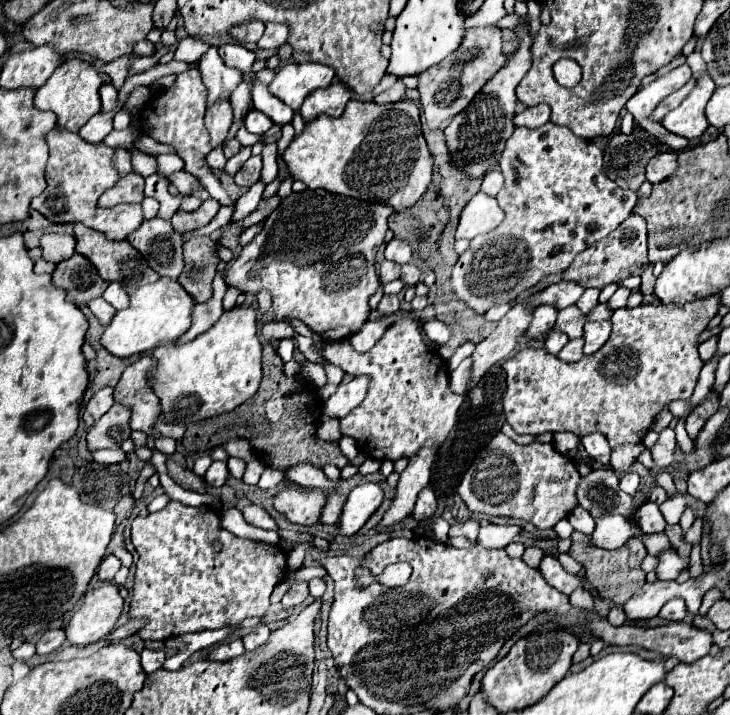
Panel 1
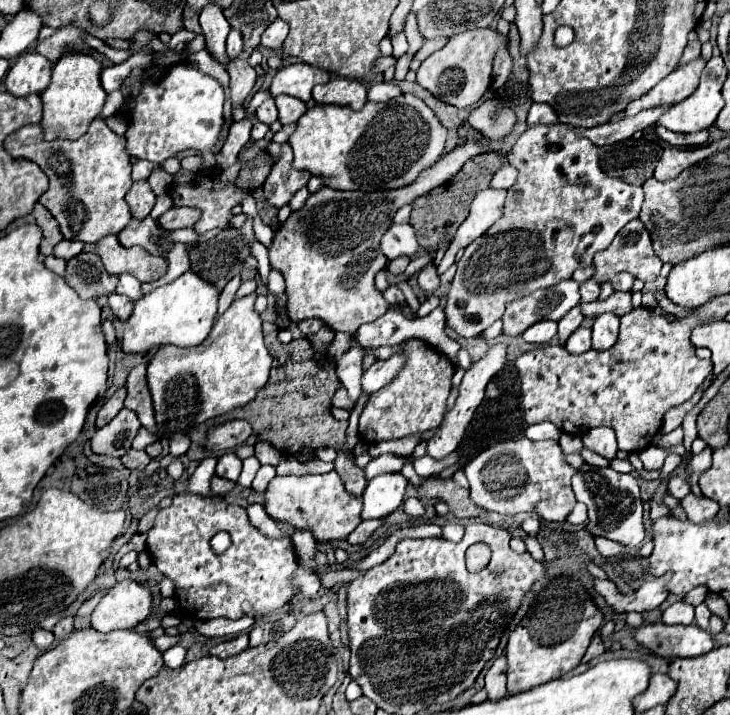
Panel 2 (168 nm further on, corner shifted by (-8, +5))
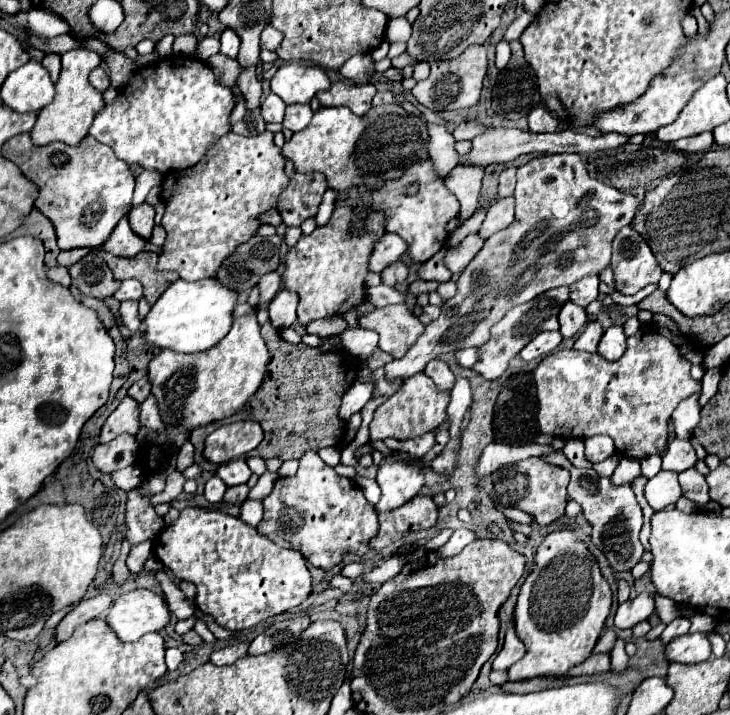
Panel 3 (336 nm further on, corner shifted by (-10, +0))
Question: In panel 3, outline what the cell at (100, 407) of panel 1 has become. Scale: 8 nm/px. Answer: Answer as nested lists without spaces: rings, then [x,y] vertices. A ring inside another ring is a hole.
[[[125,396],[123,402],[117,406],[117,410],[105,420],[103,430],[101,430],[101,444],[107,444],[115,436],[121,436],[121,434],[137,436],[139,428],[141,428],[139,404],[133,398]]]

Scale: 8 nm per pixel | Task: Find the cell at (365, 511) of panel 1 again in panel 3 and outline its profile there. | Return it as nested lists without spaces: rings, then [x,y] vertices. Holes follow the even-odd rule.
[[[395,450],[393,456],[385,458],[379,464],[377,474],[377,482],[383,492],[379,504],[375,506],[377,514],[399,508],[409,498],[417,496],[421,486],[425,484],[423,468],[425,466],[419,462],[419,458],[403,454],[401,450]]]

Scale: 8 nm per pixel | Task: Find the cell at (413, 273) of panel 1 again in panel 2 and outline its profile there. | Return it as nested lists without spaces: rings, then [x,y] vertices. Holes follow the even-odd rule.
[[[429,263],[417,273],[417,283],[423,291],[435,291],[439,287],[439,275],[435,271],[435,265]]]

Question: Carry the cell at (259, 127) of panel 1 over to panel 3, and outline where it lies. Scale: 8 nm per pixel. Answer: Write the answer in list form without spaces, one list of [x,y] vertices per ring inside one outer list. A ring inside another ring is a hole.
[[[269,94],[265,98],[265,102],[261,104],[261,114],[263,114],[265,122],[281,122],[283,114],[285,114],[285,102],[279,96]]]

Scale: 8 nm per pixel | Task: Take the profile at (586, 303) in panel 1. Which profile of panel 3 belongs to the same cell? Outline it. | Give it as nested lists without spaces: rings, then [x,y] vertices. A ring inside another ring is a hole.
[[[585,276],[583,280],[577,280],[569,288],[571,302],[575,302],[581,308],[587,308],[587,304],[597,298],[597,294],[599,294],[597,288],[599,288],[599,276]]]

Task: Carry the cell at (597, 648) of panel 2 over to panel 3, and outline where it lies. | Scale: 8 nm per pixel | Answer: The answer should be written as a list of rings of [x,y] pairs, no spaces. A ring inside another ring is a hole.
[[[593,654],[593,656],[589,656],[589,660],[571,668],[563,676],[591,676],[591,674],[601,674],[607,670],[609,670],[609,656],[607,654]]]

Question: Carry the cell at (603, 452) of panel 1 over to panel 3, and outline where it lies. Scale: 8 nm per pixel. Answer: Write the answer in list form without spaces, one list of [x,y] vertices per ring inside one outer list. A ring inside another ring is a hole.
[[[591,436],[585,440],[585,458],[595,464],[615,454],[615,444],[609,436]]]

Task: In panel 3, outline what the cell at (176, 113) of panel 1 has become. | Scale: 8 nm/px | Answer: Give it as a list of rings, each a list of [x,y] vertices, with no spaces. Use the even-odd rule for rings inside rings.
[[[165,58],[151,66],[137,68],[137,72],[131,76],[129,84],[119,90],[113,104],[105,104],[103,110],[97,112],[89,134],[111,146],[115,156],[123,160],[127,166],[139,164],[143,170],[155,170],[155,172],[171,172],[171,170],[185,170],[197,164],[205,150],[223,134],[231,130],[229,116],[235,108],[235,94],[227,86],[219,84],[213,70],[201,62],[199,58]]]

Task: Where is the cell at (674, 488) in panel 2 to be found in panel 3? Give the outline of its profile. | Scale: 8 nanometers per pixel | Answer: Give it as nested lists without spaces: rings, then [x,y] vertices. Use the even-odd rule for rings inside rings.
[[[685,470],[679,474],[679,484],[683,490],[683,496],[693,500],[699,506],[705,506],[709,502],[709,486],[705,482],[705,478],[695,470]]]

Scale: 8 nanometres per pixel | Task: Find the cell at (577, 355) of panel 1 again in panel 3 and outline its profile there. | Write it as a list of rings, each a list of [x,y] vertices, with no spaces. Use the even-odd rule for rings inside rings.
[[[589,322],[583,330],[583,334],[575,340],[575,350],[585,350],[585,352],[597,352],[597,344],[603,336],[603,326],[599,322]]]

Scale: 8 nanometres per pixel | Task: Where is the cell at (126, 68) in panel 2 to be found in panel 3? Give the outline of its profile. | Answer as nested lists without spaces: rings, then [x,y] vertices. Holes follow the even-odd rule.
[[[95,68],[91,74],[89,74],[89,82],[97,88],[97,90],[105,90],[105,88],[109,88],[109,78],[107,78],[107,74],[105,74],[105,70],[103,68]]]

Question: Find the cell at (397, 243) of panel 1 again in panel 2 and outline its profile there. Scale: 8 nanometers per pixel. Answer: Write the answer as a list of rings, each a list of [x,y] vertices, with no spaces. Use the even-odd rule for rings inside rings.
[[[391,225],[381,239],[381,251],[391,261],[401,255],[415,255],[419,249],[415,231],[411,225]]]

